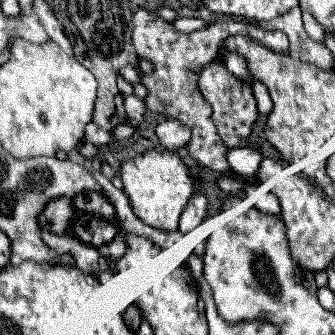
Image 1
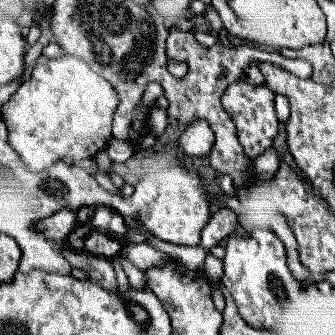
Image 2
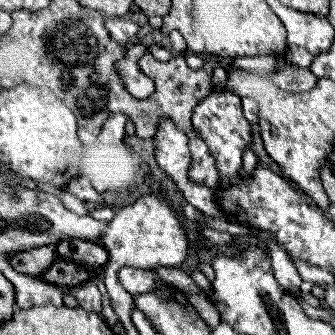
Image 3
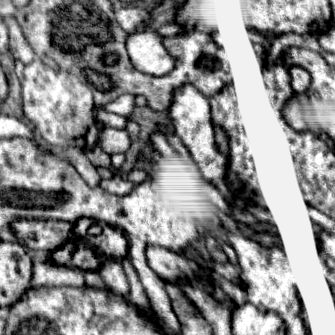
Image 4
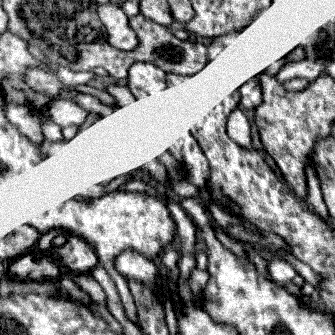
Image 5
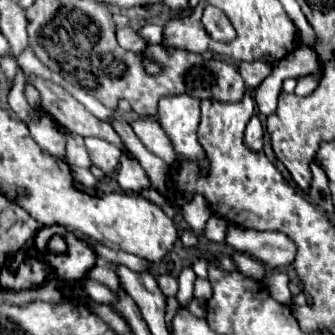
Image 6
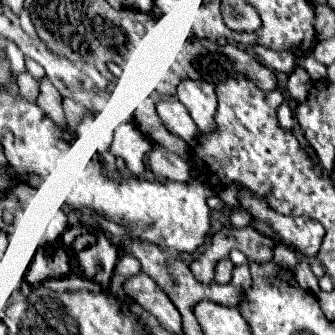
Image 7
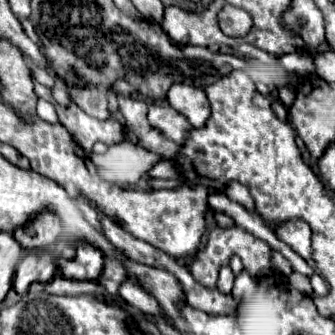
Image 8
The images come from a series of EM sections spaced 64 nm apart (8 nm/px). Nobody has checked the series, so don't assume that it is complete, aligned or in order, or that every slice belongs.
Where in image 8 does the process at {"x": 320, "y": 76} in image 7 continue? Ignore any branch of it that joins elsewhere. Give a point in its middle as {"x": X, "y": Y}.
{"x": 298, "y": 62}

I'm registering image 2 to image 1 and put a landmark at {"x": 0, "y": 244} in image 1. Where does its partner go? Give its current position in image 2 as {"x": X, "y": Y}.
{"x": 7, "y": 248}

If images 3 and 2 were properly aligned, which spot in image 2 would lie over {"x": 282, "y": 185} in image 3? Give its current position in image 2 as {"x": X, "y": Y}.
{"x": 297, "y": 177}

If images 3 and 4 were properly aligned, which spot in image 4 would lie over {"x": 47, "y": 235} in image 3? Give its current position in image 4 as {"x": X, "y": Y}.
{"x": 69, "y": 209}

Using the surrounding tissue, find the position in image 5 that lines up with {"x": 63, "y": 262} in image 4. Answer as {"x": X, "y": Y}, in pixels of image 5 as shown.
{"x": 30, "y": 266}

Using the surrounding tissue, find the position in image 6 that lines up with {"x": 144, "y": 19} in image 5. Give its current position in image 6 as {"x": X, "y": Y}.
{"x": 175, "y": 43}

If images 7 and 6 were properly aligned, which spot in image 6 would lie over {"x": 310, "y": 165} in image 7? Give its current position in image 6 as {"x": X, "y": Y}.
{"x": 279, "y": 178}

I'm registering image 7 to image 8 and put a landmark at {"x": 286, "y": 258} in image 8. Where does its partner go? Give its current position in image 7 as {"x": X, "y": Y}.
{"x": 294, "y": 257}

